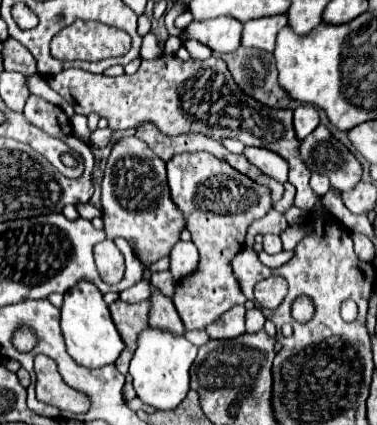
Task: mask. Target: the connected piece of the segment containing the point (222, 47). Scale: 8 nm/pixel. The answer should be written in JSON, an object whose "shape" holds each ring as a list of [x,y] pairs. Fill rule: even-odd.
{"shape":[[[231,17],[191,21],[181,41],[197,39],[215,53],[231,53],[241,45],[241,29],[243,25]]]}

